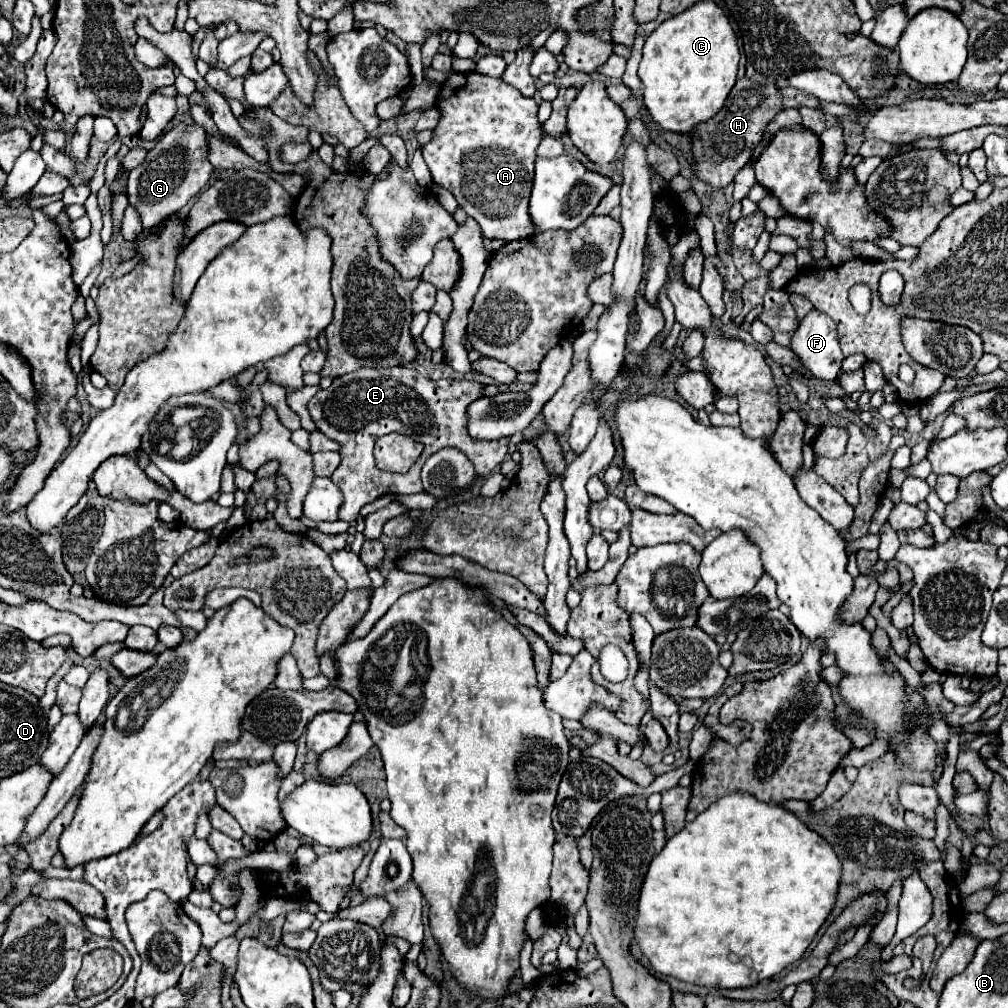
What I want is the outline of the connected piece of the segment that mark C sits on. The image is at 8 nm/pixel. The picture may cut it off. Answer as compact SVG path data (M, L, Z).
M701 1L677 17L667 19L661 23L645 41L643 59L639 63L639 77L643 81L643 99L645 105L657 125L673 133L691 133L699 123L709 121L715 117L725 103L731 87L737 81L737 63L739 63L739 49L737 37L725 17L723 9L717 7L713 1Z

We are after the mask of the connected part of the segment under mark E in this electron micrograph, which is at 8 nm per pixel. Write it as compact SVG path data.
M387 367L387 369L359 369L355 373L341 375L333 381L333 385L329 389L317 391L317 395L307 403L309 415L323 435L327 435L329 439L333 439L341 445L341 465L333 473L333 483L341 489L341 493L345 497L345 501L339 509L339 519L353 523L363 505L367 505L367 503L371 503L371 501L375 501L377 497L383 497L383 495L397 495L397 493L409 495L409 493L421 493L423 491L423 487L419 483L421 463L415 463L409 469L409 473L405 473L405 475L385 473L385 471L379 471L376 467L375 461L373 461L375 439L383 437L391 431L405 433L405 435L425 443L425 461L433 453L437 453L439 449L457 447L459 451L463 451L469 457L469 461L473 463L478 476L491 474L504 461L509 450L510 437L491 441L477 441L471 439L465 433L465 409L469 407L469 401L473 401L481 395L481 387L483 385L473 381L473 379L437 379L437 381L433 381L429 377L421 377L421 373L415 371L413 367Z

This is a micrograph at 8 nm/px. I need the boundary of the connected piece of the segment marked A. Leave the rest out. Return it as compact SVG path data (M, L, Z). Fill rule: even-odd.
M469 71L455 73L441 85L435 107L439 109L441 119L433 129L431 141L421 149L433 181L445 189L451 189L459 207L479 223L483 237L517 241L535 235L527 213L533 185L533 163L537 157L535 151L541 141L541 125L537 121L539 105L535 99L523 97L513 85L507 85L501 79Z

